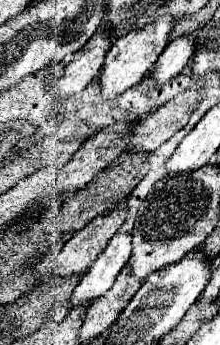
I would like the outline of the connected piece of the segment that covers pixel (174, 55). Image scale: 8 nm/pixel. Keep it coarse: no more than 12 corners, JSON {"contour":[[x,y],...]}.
{"contour":[[194,35],[166,47],[152,71],[158,85],[168,83],[192,61]]}

